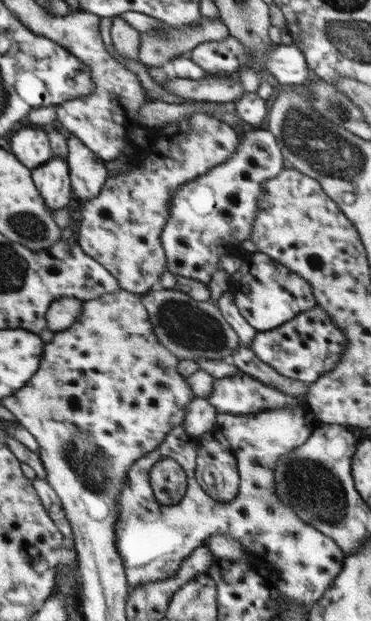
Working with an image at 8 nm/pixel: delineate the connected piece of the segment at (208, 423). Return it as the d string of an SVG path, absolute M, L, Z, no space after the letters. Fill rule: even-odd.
M196 397L189 404L189 412L183 425L191 437L199 437L218 425L218 411L206 398Z

